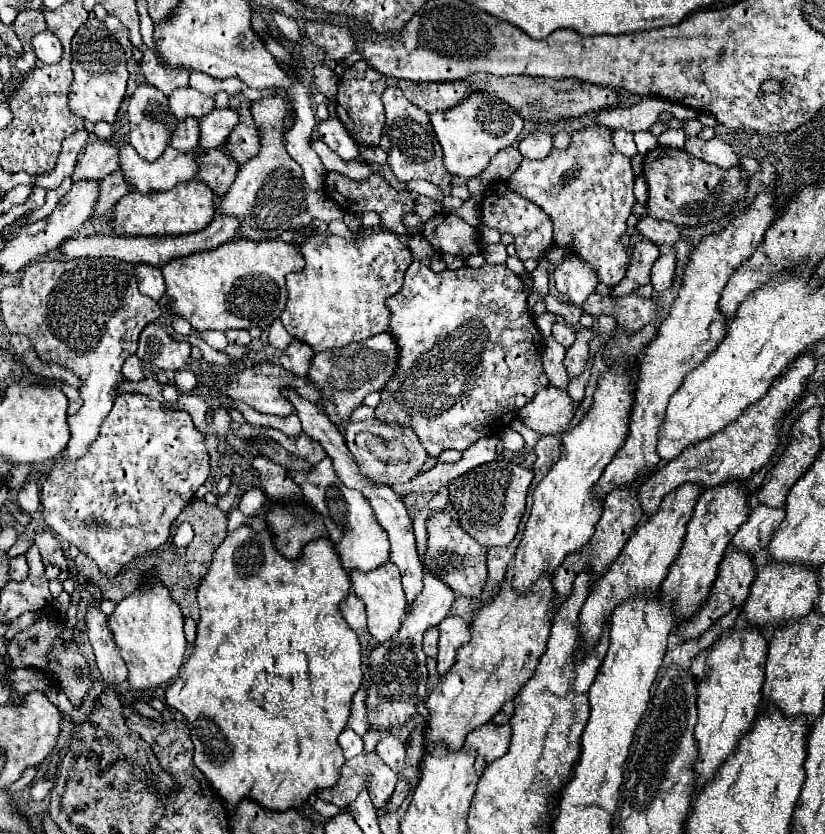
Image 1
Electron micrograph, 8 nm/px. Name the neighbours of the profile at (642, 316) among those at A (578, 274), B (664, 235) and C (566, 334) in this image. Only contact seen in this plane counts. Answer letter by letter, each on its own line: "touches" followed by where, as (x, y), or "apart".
A: touches (587, 298)
B: apart
C: apart

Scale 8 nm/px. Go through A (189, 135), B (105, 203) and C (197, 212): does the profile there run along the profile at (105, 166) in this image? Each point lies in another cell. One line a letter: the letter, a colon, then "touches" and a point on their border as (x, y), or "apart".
A: apart
B: touches (109, 174)
C: apart

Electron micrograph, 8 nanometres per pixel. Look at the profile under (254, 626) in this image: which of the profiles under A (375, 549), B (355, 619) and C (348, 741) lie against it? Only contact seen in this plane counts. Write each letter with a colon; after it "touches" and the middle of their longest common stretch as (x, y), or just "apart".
A: touches (338, 554)
B: touches (344, 618)
C: touches (339, 743)

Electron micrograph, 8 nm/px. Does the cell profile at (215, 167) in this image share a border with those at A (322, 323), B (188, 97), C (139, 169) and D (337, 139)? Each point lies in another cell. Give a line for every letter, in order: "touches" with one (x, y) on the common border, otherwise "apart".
A: apart
B: apart
C: touches (198, 164)
D: apart

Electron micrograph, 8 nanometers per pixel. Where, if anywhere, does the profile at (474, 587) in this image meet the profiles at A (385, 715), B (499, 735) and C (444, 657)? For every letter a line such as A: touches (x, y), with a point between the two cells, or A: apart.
A: touches (443, 581)
B: apart
C: apart

